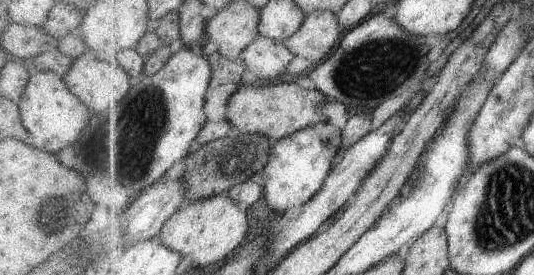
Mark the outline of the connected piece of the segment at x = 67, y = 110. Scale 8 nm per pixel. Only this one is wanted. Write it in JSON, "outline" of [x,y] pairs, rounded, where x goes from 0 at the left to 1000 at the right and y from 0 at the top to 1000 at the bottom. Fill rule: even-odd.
{"outline":[[[58,255],[32,378],[37,447],[51,487],[43,513],[92,560],[137,524],[167,436],[167,400],[125,327],[114,276],[96,258]]]}

